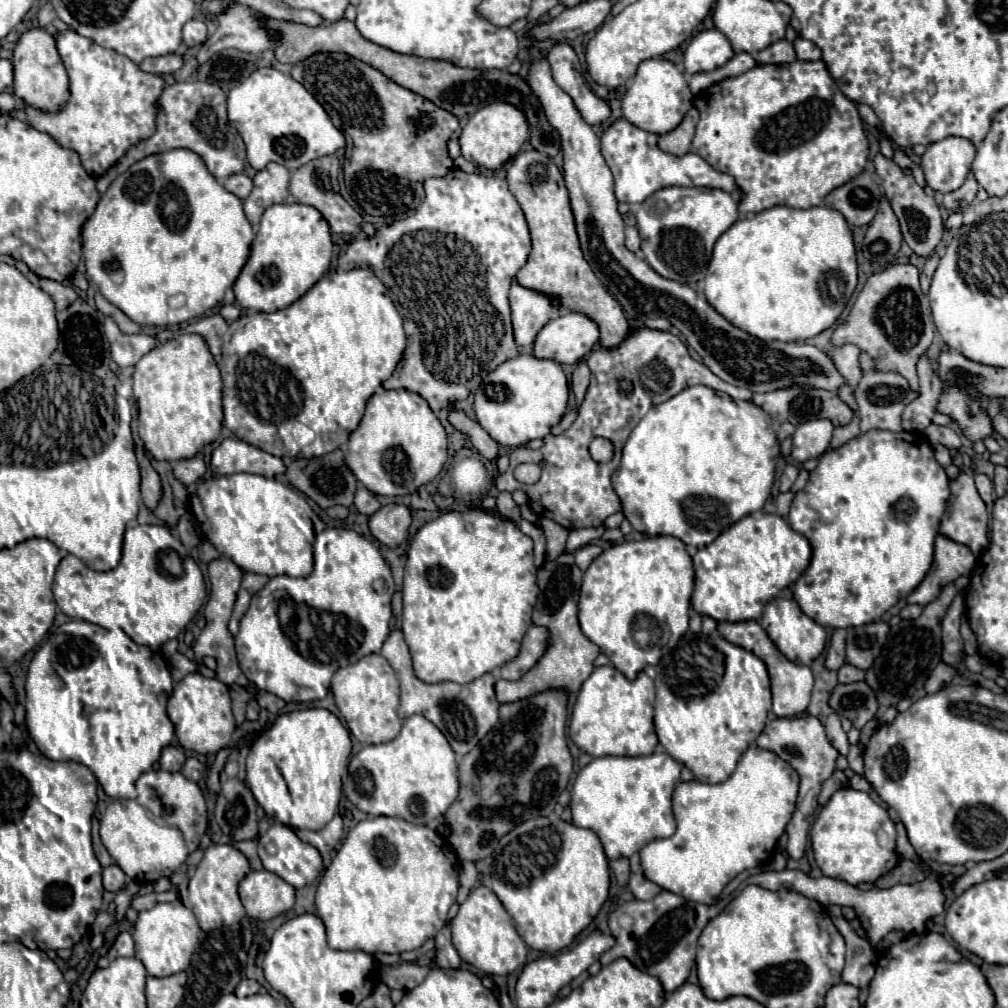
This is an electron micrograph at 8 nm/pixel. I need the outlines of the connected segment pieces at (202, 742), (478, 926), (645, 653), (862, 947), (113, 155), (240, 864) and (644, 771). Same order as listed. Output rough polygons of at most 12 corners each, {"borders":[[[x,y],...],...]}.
{"borders":[[[191,673],[167,715],[181,747],[227,747],[235,731],[229,687]],[[485,885],[451,921],[459,957],[487,975],[525,965],[527,945]],[[677,537],[613,545],[583,575],[581,631],[627,679],[687,631]],[[829,905],[835,927],[847,943],[845,983],[863,989],[875,975],[875,953]],[[73,29],[71,99],[29,125],[101,177],[151,137],[165,81]],[[211,845],[188,882],[203,931],[245,917],[237,885],[249,861]],[[663,751],[597,757],[573,825],[609,859],[675,833],[681,765]]]}

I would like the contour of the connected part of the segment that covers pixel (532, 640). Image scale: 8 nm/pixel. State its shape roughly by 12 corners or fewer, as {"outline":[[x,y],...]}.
{"outline":[[531,625],[519,655],[499,669],[501,679],[521,679],[549,645],[547,629]]}

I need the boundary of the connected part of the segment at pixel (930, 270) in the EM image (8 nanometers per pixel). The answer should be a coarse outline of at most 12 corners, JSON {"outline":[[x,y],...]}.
{"outline":[[933,253],[921,269],[921,289],[929,291],[939,255]]}

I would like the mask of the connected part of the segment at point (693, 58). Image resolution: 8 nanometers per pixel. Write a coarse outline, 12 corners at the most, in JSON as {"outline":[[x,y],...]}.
{"outline":[[701,31],[685,49],[685,73],[715,71],[735,53],[721,31]]}

